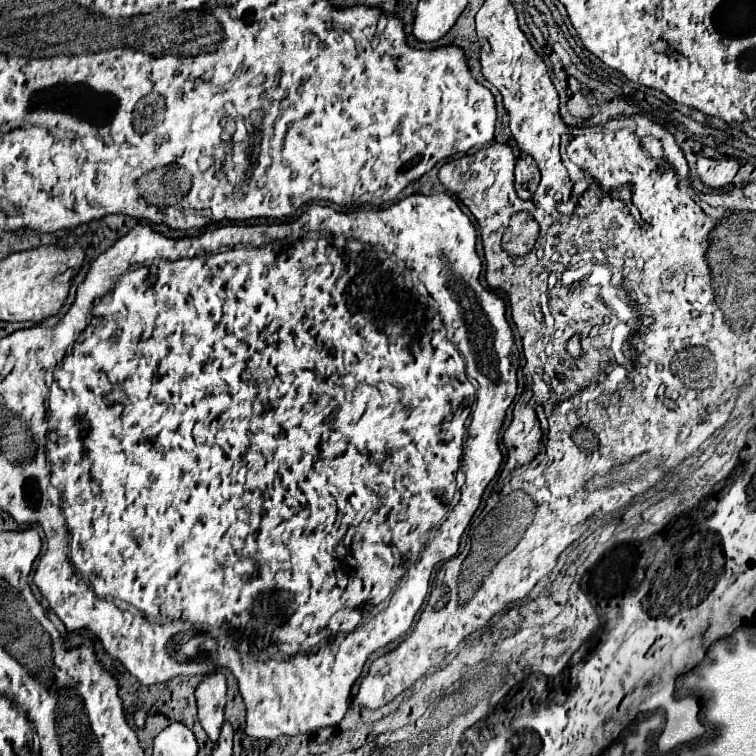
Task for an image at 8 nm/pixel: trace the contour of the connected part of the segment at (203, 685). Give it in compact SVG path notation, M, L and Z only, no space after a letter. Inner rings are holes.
M212 673L204 677L196 691L196 705L198 717L212 741L220 735L220 725L224 723L224 705L226 705L226 677L222 673Z

